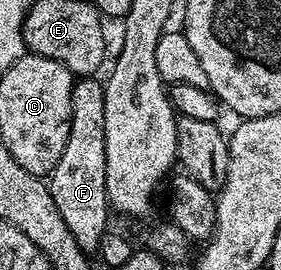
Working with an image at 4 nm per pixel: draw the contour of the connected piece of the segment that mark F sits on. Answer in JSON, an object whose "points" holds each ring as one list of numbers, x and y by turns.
{"points":[[80,77,72,84,72,124,66,149,52,170,48,188,83,251,96,253,105,231,109,230,110,204,106,193,106,137,104,136,104,83,96,77]]}

